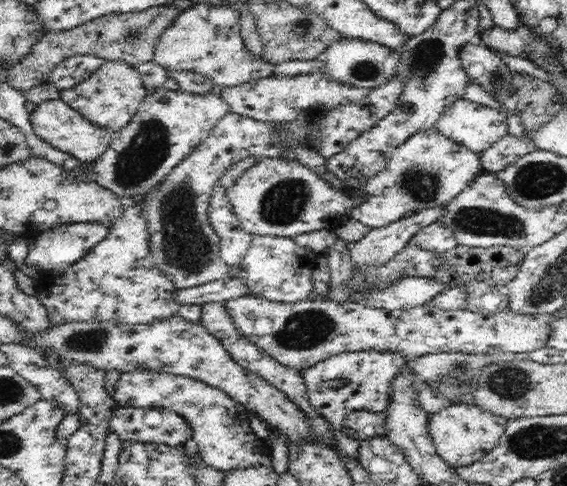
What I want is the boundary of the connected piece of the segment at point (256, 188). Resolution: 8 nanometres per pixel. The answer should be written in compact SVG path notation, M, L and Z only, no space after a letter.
M280 155L270 158L261 157L258 163L247 169L240 179L227 188L227 196L241 226L252 236L273 235L295 238L296 235L324 228L335 230L351 218L350 213L354 210L353 201L344 192L332 190L326 182L297 159L288 160Z

